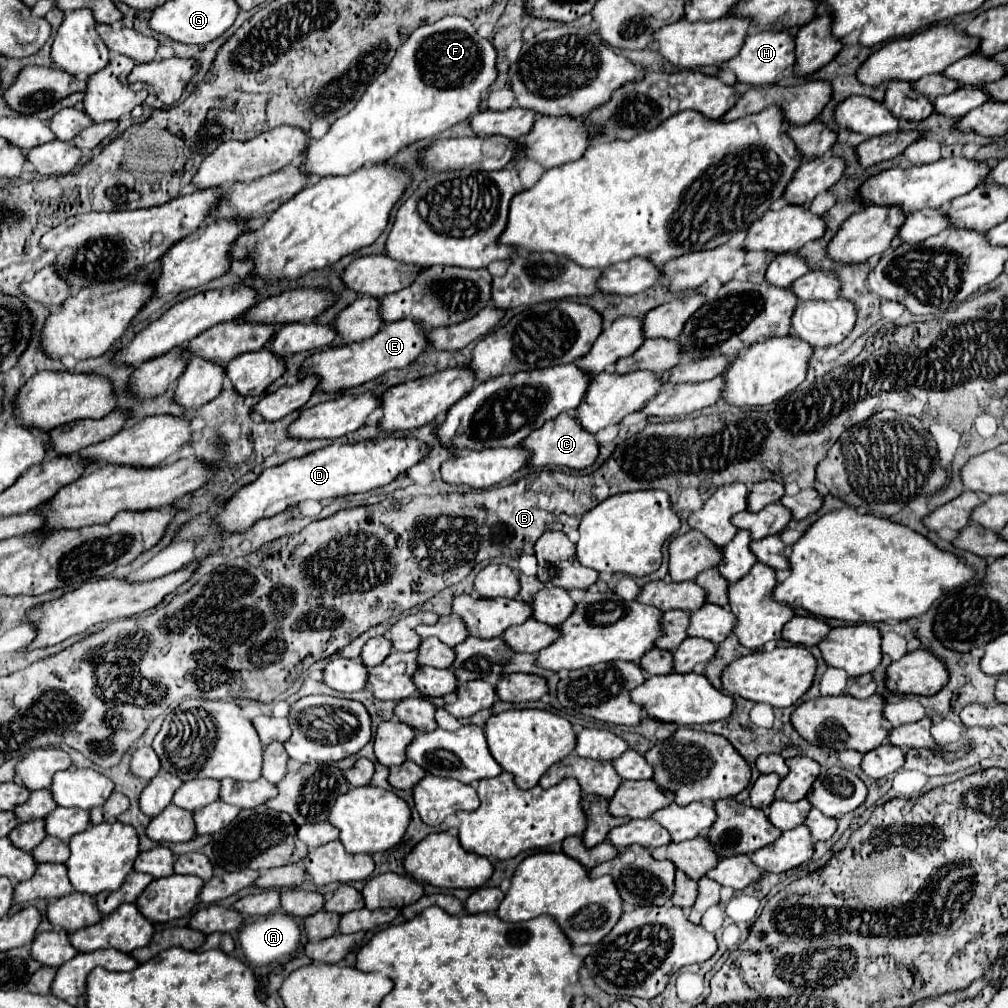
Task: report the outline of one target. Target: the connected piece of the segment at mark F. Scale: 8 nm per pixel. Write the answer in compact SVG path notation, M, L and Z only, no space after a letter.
M446 15L432 25L418 27L398 49L392 63L380 73L364 91L358 105L344 117L340 117L322 139L312 139L306 149L306 159L302 159L300 169L310 177L328 175L348 175L358 167L382 163L394 157L402 147L412 145L420 139L432 139L438 133L466 121L478 111L482 93L496 81L496 49L494 45L480 37L472 21L460 15Z

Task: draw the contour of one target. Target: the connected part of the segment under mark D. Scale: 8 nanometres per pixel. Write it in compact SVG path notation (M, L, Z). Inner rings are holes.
M382 437L358 441L354 445L332 443L320 451L314 451L300 459L290 459L278 467L266 469L254 483L242 487L232 501L226 503L222 513L216 517L220 527L228 533L244 531L252 527L258 519L272 517L298 505L306 499L336 499L350 493L372 491L392 483L400 473L422 461L430 453L430 447L414 437Z

